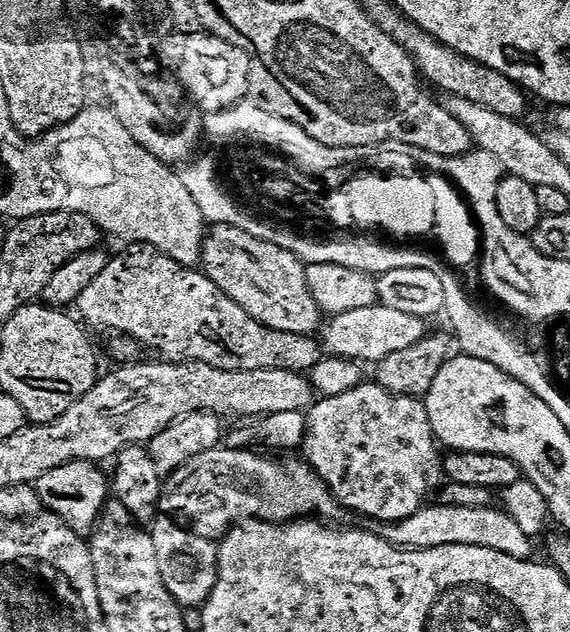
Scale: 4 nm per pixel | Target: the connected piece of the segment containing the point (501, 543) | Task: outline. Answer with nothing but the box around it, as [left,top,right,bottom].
[379,504,533,560]

